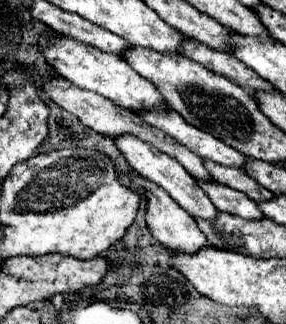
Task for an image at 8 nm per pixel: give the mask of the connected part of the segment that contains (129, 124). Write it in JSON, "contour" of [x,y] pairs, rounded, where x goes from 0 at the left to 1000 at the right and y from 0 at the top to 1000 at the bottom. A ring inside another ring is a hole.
{"contour":[[[192,235],[171,259],[157,259],[157,265],[150,265],[150,284],[164,284],[171,302],[192,309],[220,340],[262,352],[262,358],[269,358],[297,389],[311,389],[318,401],[332,401],[332,407],[346,407],[346,414],[374,414],[374,420],[388,420],[388,426],[458,414],[458,420],[472,420],[472,426],[486,426],[486,432],[528,444],[528,451],[549,457],[556,469],[570,469],[570,475],[584,475],[584,481],[612,488],[619,500],[633,500],[640,519],[647,519],[675,549],[710,556],[710,562],[745,556],[745,543],[717,525],[717,506],[710,506],[710,494],[703,494],[696,481],[675,481],[675,469],[661,469],[654,457],[633,457],[633,444],[619,444],[619,432],[591,432],[591,420],[577,420],[563,401],[549,401],[549,395],[507,383],[507,370],[493,370],[486,352],[472,352],[472,346],[437,346],[437,333],[409,333],[409,321],[381,321],[381,309],[367,309],[360,296],[339,296],[332,284],[311,284],[311,278],[283,278],[283,272],[269,272],[262,259],[241,259],[241,253],[234,253],[227,241],[213,241],[213,235]]]}

